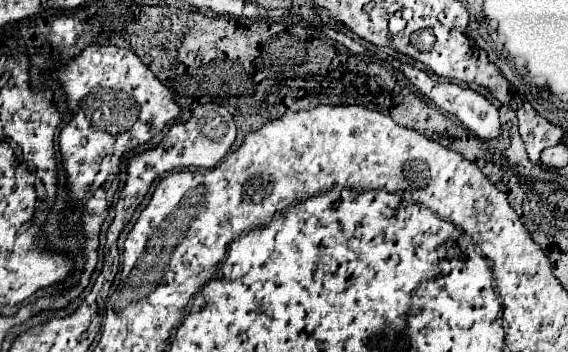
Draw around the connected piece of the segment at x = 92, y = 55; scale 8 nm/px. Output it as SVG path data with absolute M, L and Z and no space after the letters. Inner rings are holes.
M91 45L77 59L59 67L55 71L55 77L61 81L67 95L67 107L73 113L73 119L61 131L59 149L63 155L63 169L67 171L69 187L81 189L83 195L81 201L85 215L81 219L81 227L87 235L87 261L79 285L67 293L41 299L41 311L65 309L88 286L97 267L101 223L105 221L107 209L111 207L113 195L119 187L119 165L123 155L141 143L149 143L159 133L159 129L165 129L181 115L181 107L177 105L171 89L165 87L151 73L151 69L147 69L147 65L143 65L139 57L129 49ZM107 183L109 191L105 191Z

